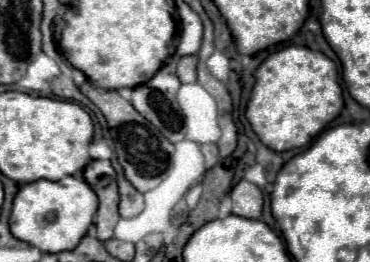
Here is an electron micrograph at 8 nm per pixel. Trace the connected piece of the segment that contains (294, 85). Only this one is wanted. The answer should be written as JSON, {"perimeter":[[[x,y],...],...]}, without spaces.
{"perimeter":[[[284,47],[272,53],[258,69],[256,69],[256,85],[252,89],[252,97],[246,107],[246,119],[250,121],[258,139],[272,151],[288,151],[310,145],[342,111],[344,101],[342,87],[338,83],[338,69],[332,59],[328,59],[320,51],[312,51],[308,47]]]}

